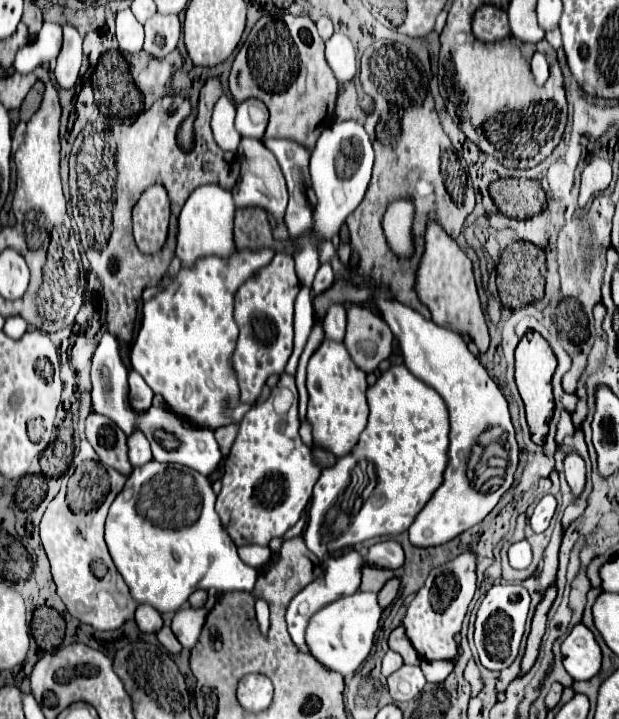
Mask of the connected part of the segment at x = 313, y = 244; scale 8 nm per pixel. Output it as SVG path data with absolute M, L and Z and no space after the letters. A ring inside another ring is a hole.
M357 121L335 123L333 127L325 129L317 139L309 163L311 187L315 189L317 195L317 205L313 207L313 229L291 241L295 247L293 253L295 271L303 285L311 287L313 277L319 269L319 245L337 235L347 215L355 211L357 205L363 201L363 195L371 179L371 167L373 167L373 147L363 125L359 125Z

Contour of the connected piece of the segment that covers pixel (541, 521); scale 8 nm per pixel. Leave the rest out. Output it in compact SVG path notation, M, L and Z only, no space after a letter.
M545 495L537 503L537 507L535 507L535 511L533 511L531 519L529 519L535 533L541 533L541 531L545 531L549 527L549 521L551 521L551 517L555 513L555 507L557 507L557 501L555 501L553 495Z

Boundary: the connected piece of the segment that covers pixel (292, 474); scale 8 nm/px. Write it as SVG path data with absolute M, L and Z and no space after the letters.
M273 397L257 403L245 413L237 439L225 459L223 489L217 495L217 513L233 543L269 545L273 537L283 537L291 529L311 499L311 489L321 475L311 448L299 437L297 401L285 415L273 411Z

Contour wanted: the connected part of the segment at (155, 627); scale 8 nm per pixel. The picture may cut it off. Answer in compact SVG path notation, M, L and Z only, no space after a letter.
M139 605L135 611L135 621L143 633L157 633L163 627L161 613L151 605Z

